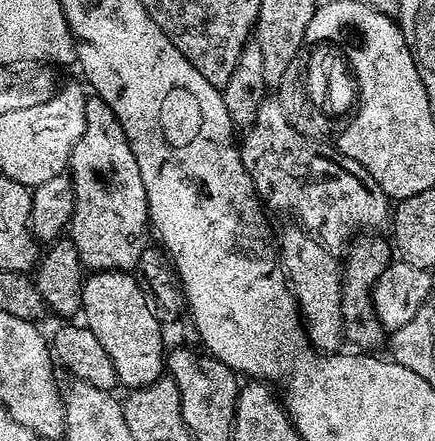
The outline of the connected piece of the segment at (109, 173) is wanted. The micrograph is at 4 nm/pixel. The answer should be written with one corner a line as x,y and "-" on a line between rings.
91,97
82,108
85,127
73,145
69,164
75,197
69,237
77,245
79,262
88,272
130,272
149,245
147,194
141,181
141,169
137,169
137,157
113,109
98,97

